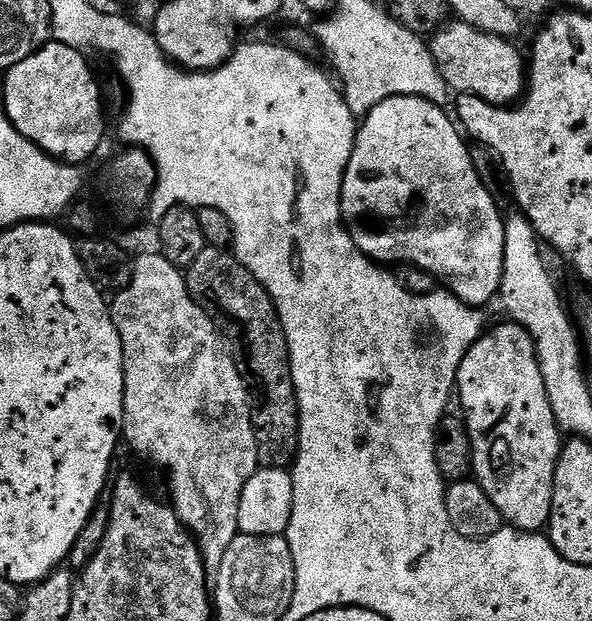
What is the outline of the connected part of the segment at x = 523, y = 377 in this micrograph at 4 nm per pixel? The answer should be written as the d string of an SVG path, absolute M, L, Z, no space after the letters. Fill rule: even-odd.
M506 322L499 324L495 329L484 331L479 337L479 341L464 354L462 362L459 363L457 373L457 404L463 407L461 411L462 419L467 426L469 442L471 443L471 466L474 479L485 490L489 496L489 502L497 506L497 510L503 515L504 521L510 527L518 528L521 532L542 533L551 523L551 507L553 506L553 490L555 489L555 471L557 470L557 461L559 453L563 451L564 441L561 439L561 431L555 424L553 410L549 406L549 398L545 394L545 382L541 378L541 366L535 353L535 339L530 336L519 324Z

